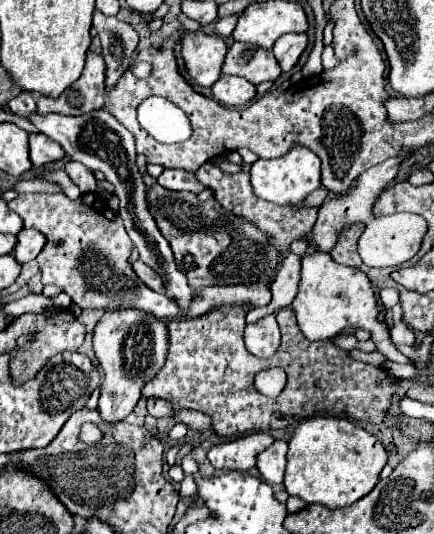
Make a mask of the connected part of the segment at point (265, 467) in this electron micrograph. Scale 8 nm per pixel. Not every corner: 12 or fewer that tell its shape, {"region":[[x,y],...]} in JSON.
{"region":[[274,441],[258,455],[266,483],[282,483],[286,441]]}

